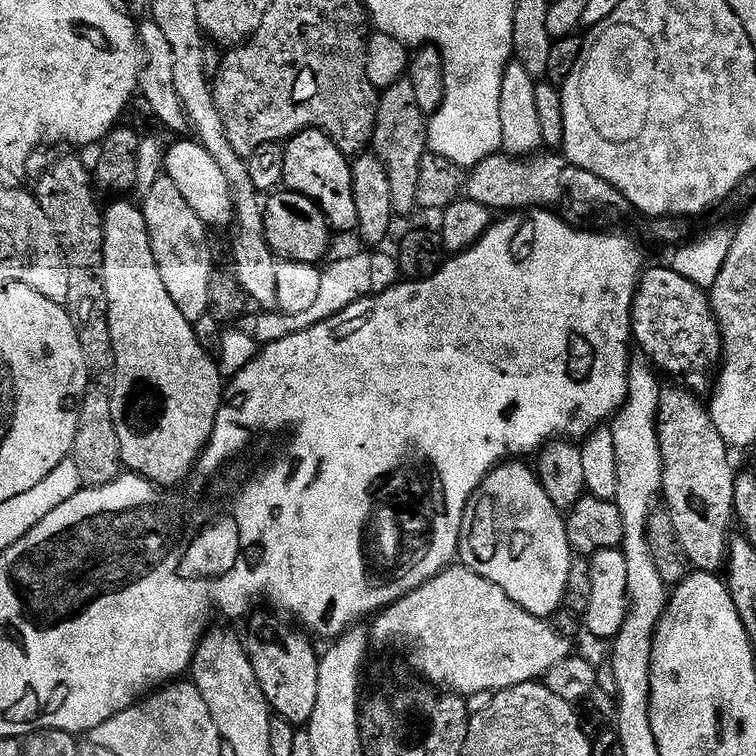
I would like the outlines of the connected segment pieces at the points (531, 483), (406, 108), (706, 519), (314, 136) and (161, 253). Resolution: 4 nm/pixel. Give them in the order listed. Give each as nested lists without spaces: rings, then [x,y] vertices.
[[[501,462],[468,501],[460,531],[458,560],[474,574],[494,582],[522,610],[552,618],[566,600],[574,553],[561,509],[550,502],[535,471],[524,462]]]
[[[410,78],[396,80],[381,93],[371,147],[373,155],[386,166],[391,202],[396,216],[402,218],[412,210],[415,211],[420,164],[428,151],[428,116],[416,101],[415,89]]]
[[[672,382],[672,385],[661,387],[660,389],[660,409],[658,410],[658,442],[662,450],[662,504],[670,517],[674,520],[674,527],[678,532],[678,540],[681,543],[682,550],[685,551],[685,558],[689,565],[697,572],[714,572],[719,573],[725,567],[728,559],[728,546],[730,543],[730,535],[728,531],[734,528],[734,486],[738,475],[737,469],[732,469],[732,460],[728,457],[730,454],[729,444],[726,443],[722,434],[715,428],[715,424],[709,416],[709,409],[706,407],[705,401],[700,401],[701,397],[697,393],[681,386],[679,383]]]
[[[308,128],[287,141],[286,170],[283,187],[310,198],[326,214],[328,226],[333,233],[355,233],[358,229],[358,206],[354,204],[354,186],[352,185],[352,165],[349,157],[338,150],[336,143],[322,130]]]
[[[166,174],[160,176],[150,194],[143,197],[142,207],[162,282],[165,283],[170,298],[182,310],[182,316],[194,323],[208,313],[209,282],[214,271],[208,226],[179,193],[177,183]]]

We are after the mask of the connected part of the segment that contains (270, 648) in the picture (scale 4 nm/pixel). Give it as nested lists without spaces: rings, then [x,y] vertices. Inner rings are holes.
[[[279,615],[255,616],[251,617],[252,629],[248,632],[248,640],[246,636],[246,647],[254,674],[258,674],[262,694],[266,694],[269,708],[279,719],[293,726],[307,725],[317,703],[320,662],[318,650],[316,652],[312,645],[313,637],[291,623],[283,624]]]

